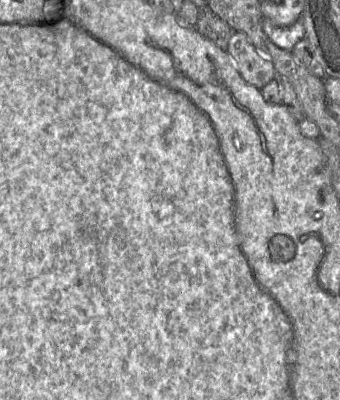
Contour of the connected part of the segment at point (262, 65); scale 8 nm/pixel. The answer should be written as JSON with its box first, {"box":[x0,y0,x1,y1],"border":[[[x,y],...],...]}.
{"box":[226,31,277,89],"border":[[[234,31],[226,52],[242,78],[258,89],[277,78],[273,63],[255,48],[245,33]]]}

